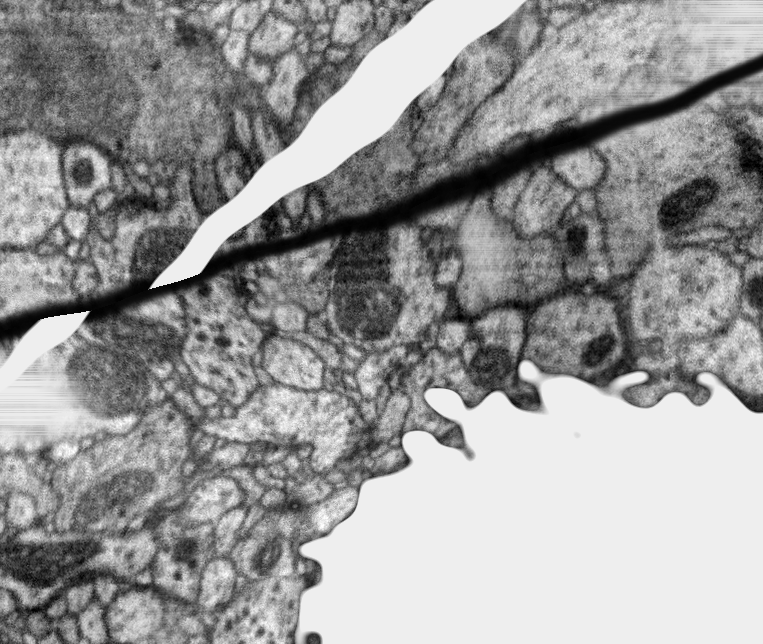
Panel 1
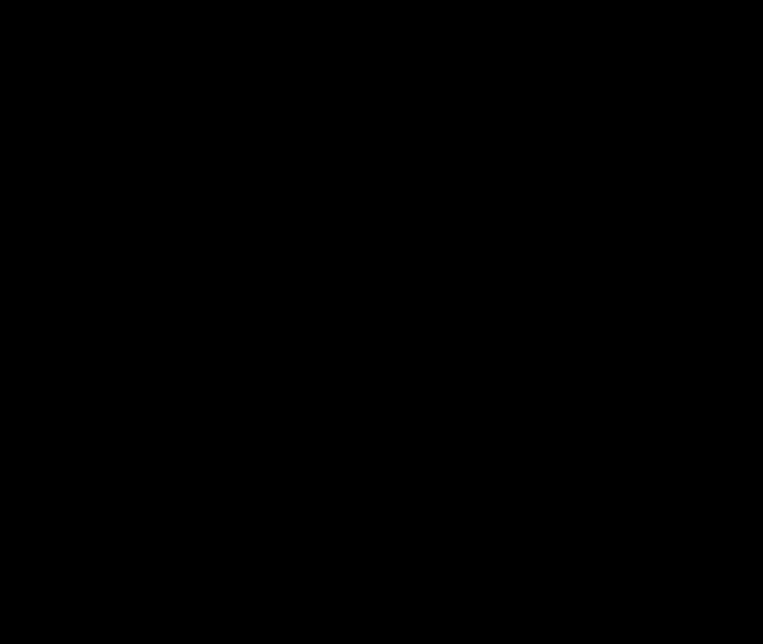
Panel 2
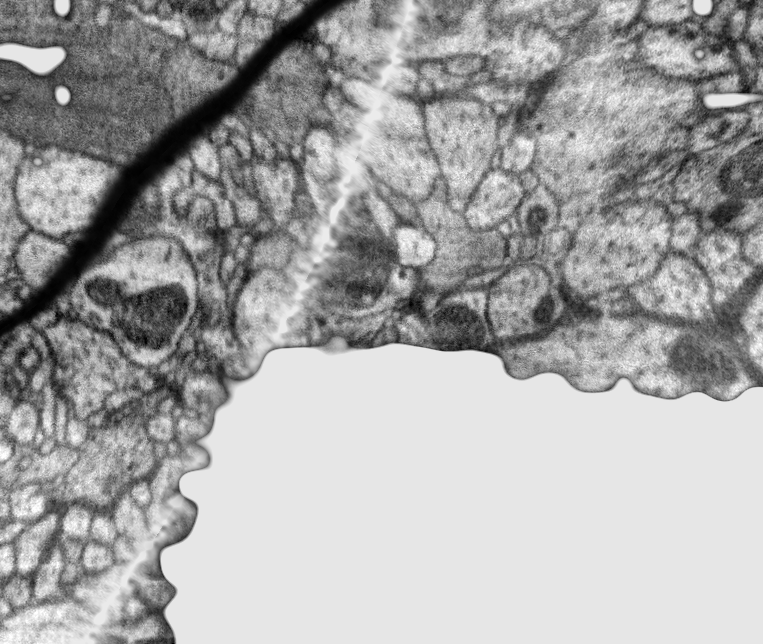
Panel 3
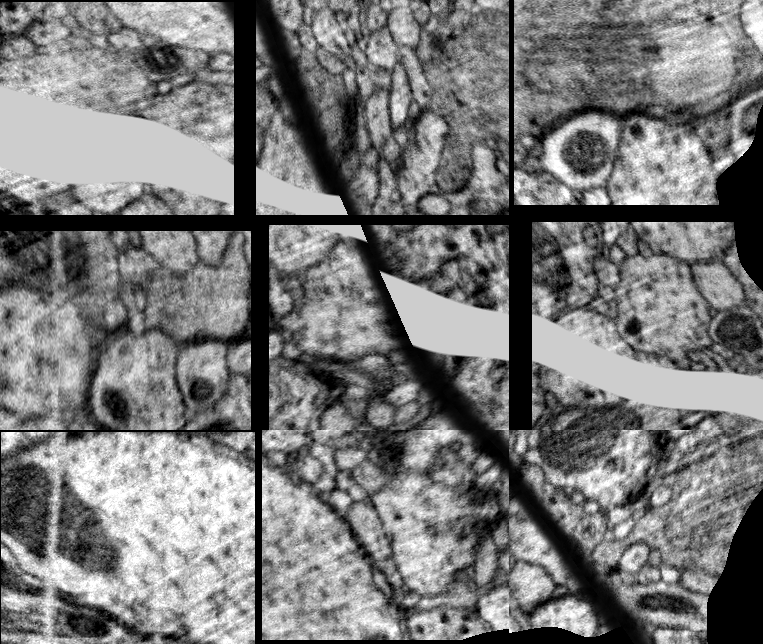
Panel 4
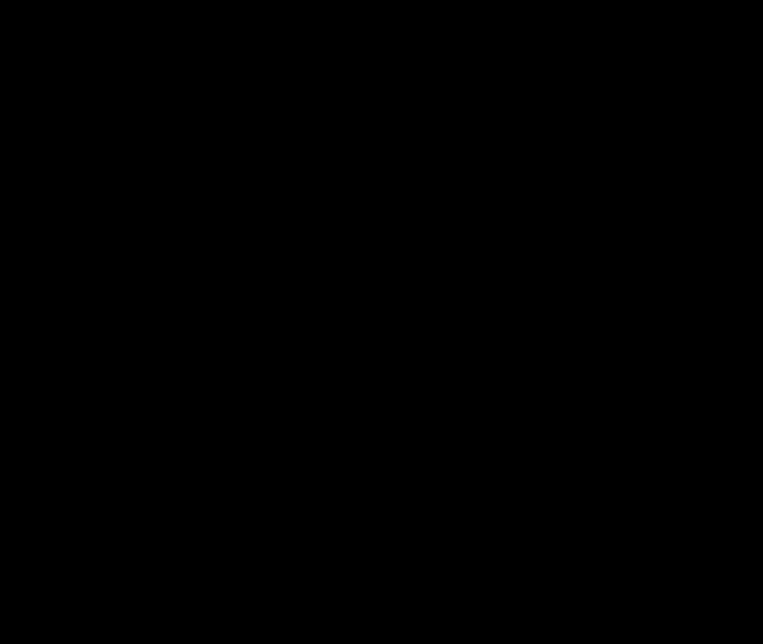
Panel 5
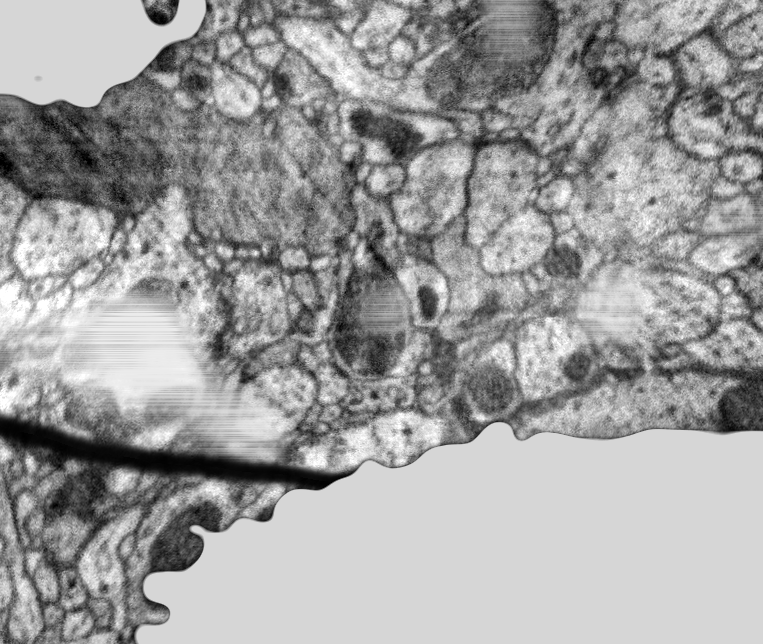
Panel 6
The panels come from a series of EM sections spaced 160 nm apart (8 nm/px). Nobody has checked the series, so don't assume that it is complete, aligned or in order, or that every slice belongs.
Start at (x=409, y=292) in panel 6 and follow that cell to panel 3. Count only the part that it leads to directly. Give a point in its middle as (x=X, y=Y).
(x=413, y=246)

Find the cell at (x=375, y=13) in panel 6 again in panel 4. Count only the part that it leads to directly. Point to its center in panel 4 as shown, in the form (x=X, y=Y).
(x=325, y=25)

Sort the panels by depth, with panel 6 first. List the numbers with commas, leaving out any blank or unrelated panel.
6, 3, 1, 4

